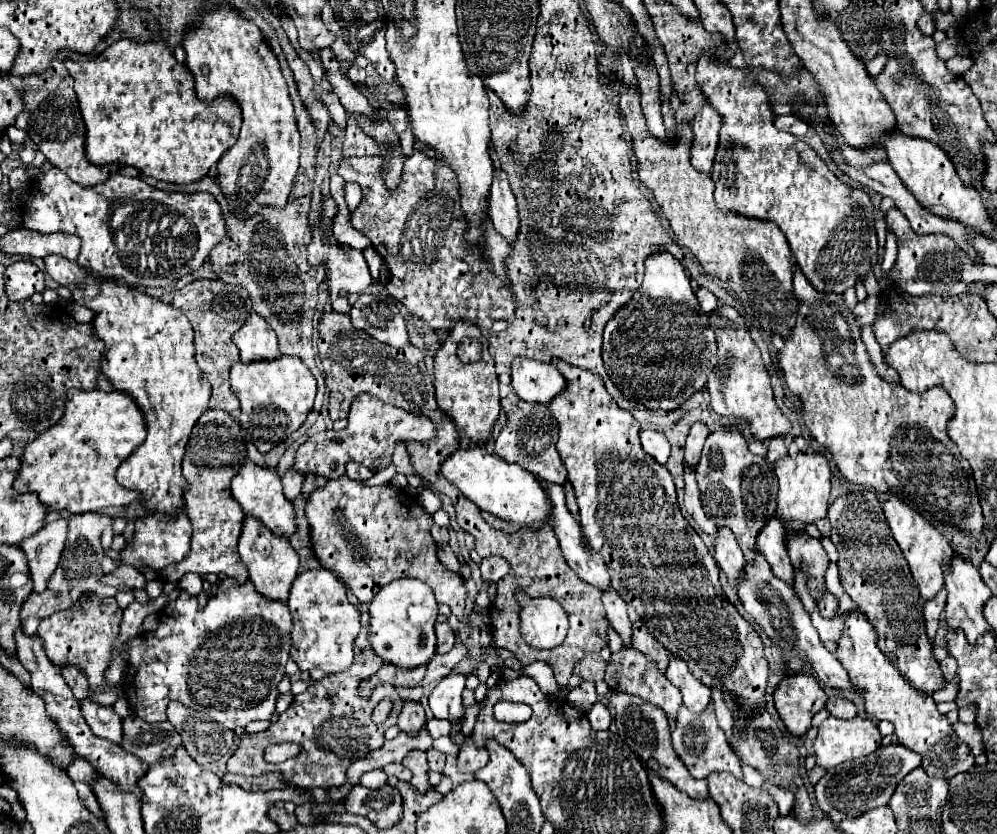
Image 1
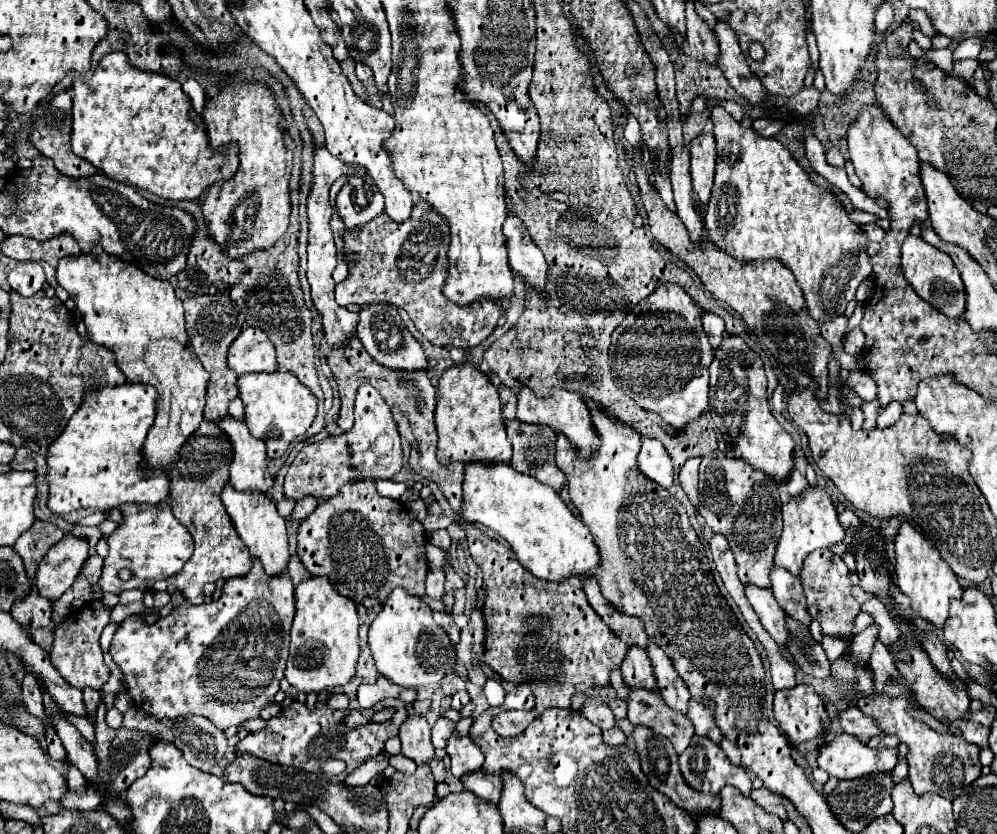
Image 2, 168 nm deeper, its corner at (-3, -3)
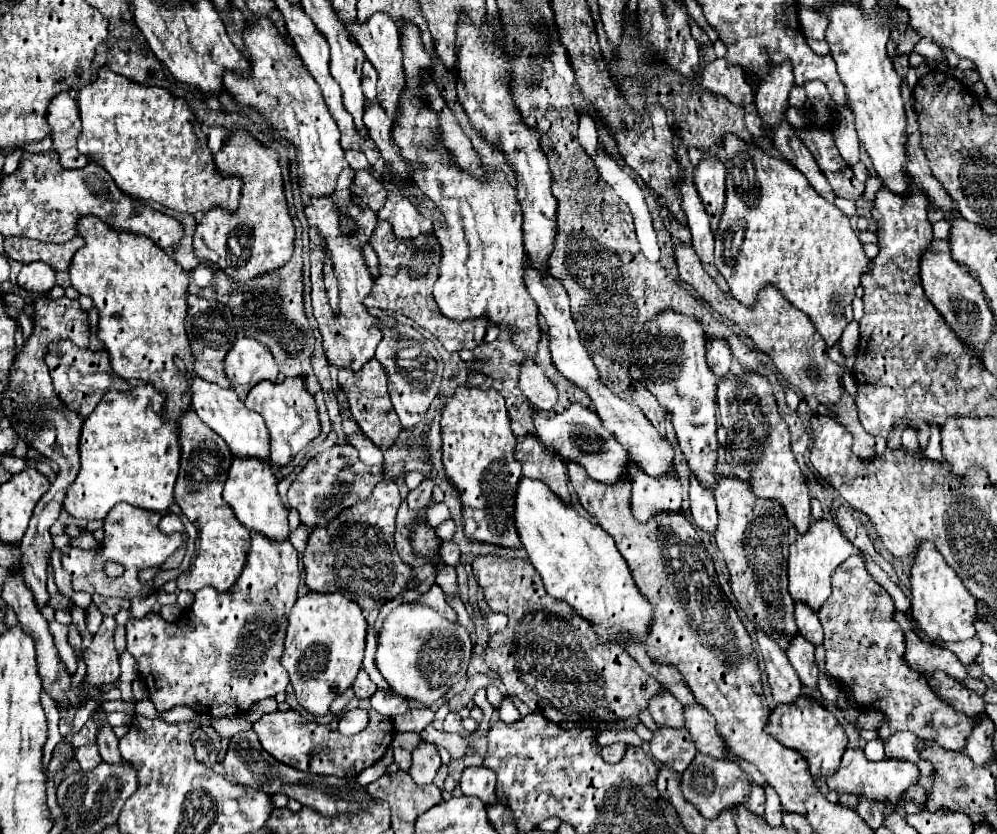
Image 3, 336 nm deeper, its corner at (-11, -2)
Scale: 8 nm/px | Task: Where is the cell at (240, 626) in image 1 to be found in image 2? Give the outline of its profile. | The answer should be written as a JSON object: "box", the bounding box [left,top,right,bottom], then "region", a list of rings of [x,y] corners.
{"box":[111,560,295,730],"region":[[[253,560],[251,570],[247,572],[247,576],[239,576],[239,578],[231,578],[225,580],[223,590],[221,590],[221,598],[213,600],[213,602],[205,602],[205,604],[191,604],[191,602],[183,602],[181,606],[173,608],[173,612],[165,618],[159,618],[153,624],[145,622],[145,614],[133,614],[129,618],[125,618],[111,642],[111,656],[117,662],[117,666],[123,670],[125,674],[125,682],[127,682],[127,692],[133,698],[133,704],[155,716],[155,718],[177,718],[177,716],[187,716],[187,714],[197,714],[197,716],[205,716],[209,718],[219,730],[225,730],[229,726],[239,726],[249,718],[257,718],[259,710],[265,708],[267,704],[273,702],[273,696],[279,692],[279,680],[283,678],[283,670],[285,670],[285,660],[289,654],[289,630],[291,630],[291,622],[295,616],[295,604],[293,604],[293,584],[291,584],[291,576],[289,572],[283,572],[283,576],[267,576],[267,572],[263,572],[263,566],[259,564],[259,560]]]}

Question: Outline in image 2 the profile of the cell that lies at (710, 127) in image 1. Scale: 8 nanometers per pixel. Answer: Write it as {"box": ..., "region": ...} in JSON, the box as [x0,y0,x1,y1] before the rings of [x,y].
{"box":[689,134,715,208],"region":[[[701,134],[689,144],[691,152],[691,180],[693,190],[705,208],[709,202],[709,194],[713,188],[715,174],[715,138],[711,134]]]}

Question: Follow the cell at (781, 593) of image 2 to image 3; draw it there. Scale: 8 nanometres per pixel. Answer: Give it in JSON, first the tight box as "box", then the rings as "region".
{"box":[795,601,823,645],"region":[[[795,601],[795,621],[799,627],[799,633],[811,641],[813,645],[823,643],[823,627],[819,623],[819,617],[815,611],[811,611],[811,607],[803,601]]]}

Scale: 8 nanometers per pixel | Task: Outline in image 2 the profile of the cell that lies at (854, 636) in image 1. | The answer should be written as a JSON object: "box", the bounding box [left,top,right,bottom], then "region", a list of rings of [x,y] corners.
{"box":[859,682,981,800],"region":[[[891,682],[885,688],[885,694],[873,694],[871,700],[867,698],[859,698],[859,708],[865,714],[871,714],[879,728],[883,728],[887,734],[897,736],[901,742],[905,742],[909,746],[909,756],[907,756],[907,764],[909,764],[909,780],[913,784],[913,790],[917,792],[917,796],[923,796],[927,792],[935,792],[947,800],[953,800],[955,796],[959,796],[963,792],[965,786],[969,786],[971,782],[975,782],[981,776],[981,762],[979,762],[979,746],[967,742],[961,734],[939,734],[935,730],[931,730],[929,726],[925,726],[923,722],[917,722],[909,716],[909,710],[919,708],[913,706],[909,702],[909,698],[905,696],[903,688],[899,688],[895,682]]]}

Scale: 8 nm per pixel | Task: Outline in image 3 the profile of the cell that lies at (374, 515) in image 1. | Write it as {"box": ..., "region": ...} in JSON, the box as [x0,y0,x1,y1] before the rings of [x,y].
{"box":[303,481,413,611],"region":[[[381,481],[367,501],[341,511],[331,523],[315,527],[303,551],[307,587],[317,593],[341,593],[359,603],[363,611],[381,609],[387,601],[403,595],[413,581],[413,567],[401,561],[391,537],[399,503],[395,481]]]}

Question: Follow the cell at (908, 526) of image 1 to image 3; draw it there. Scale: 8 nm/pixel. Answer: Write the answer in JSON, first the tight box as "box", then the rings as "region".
{"box":[911,541,975,641],"region":[[[923,541],[915,553],[911,565],[911,615],[919,623],[919,627],[937,641],[965,641],[975,635],[975,627],[971,627],[971,619],[975,617],[975,597],[965,589],[963,581],[949,567],[943,555],[935,549],[931,541]]]}

